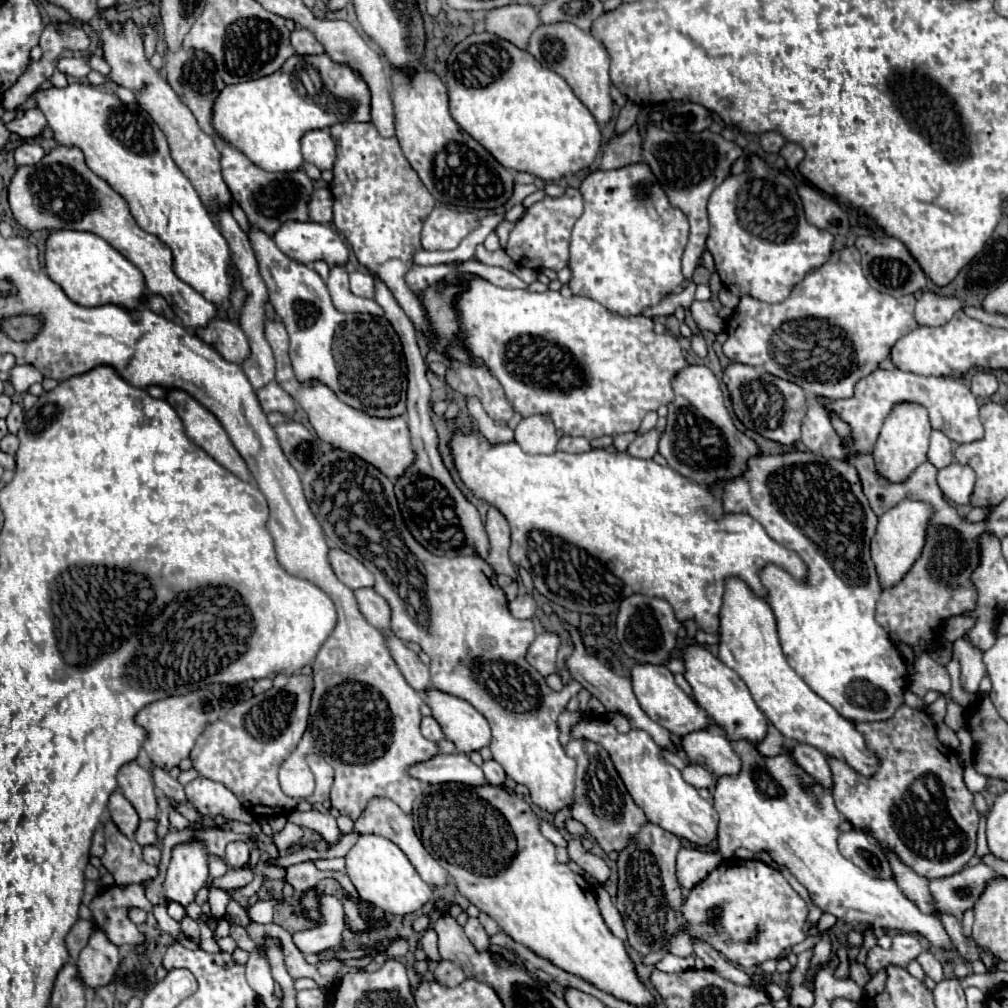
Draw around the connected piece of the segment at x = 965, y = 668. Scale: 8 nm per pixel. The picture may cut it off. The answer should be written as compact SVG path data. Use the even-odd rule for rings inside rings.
M968 639L954 641L954 657L962 667L962 685L966 691L978 691L980 679L986 675L986 667L982 663L982 649L978 649Z

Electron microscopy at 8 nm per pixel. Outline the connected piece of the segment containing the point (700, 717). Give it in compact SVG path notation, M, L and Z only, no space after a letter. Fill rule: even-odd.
M650 663L634 665L630 671L630 679L632 679L634 695L640 703L640 707L644 709L644 713L652 721L666 727L670 733L680 737L680 735L686 735L696 729L708 729L706 711L700 709L694 699L684 695L684 691L680 691L680 687L674 683L674 675L664 665L650 665Z

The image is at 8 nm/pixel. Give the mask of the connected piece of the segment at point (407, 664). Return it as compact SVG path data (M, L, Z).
M386 633L386 641L388 641L388 647L390 647L390 653L398 665L398 669L402 671L404 679L408 681L408 685L418 691L418 693L426 693L428 689L432 689L432 683L430 683L430 671L428 667L418 659L418 655L414 651L410 651L400 639L396 639L394 635Z

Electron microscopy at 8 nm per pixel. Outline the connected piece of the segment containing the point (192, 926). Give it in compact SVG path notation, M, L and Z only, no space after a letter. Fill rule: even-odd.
M186 917L186 919L182 921L182 931L184 931L184 935L190 937L192 941L198 941L198 937L200 937L200 927L198 927L198 923L192 921L190 917Z

